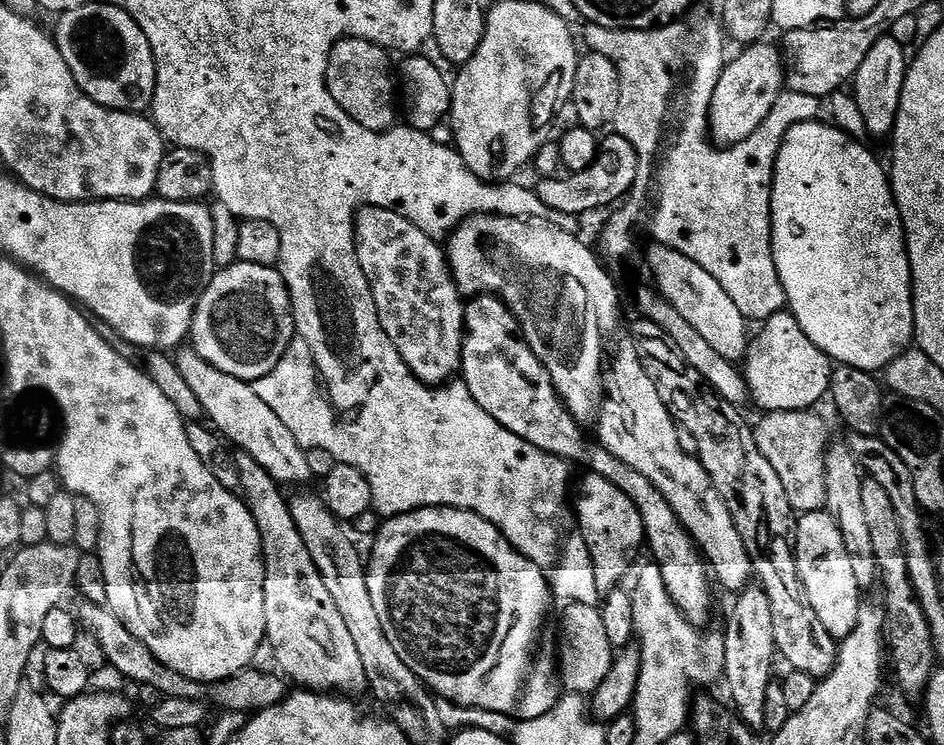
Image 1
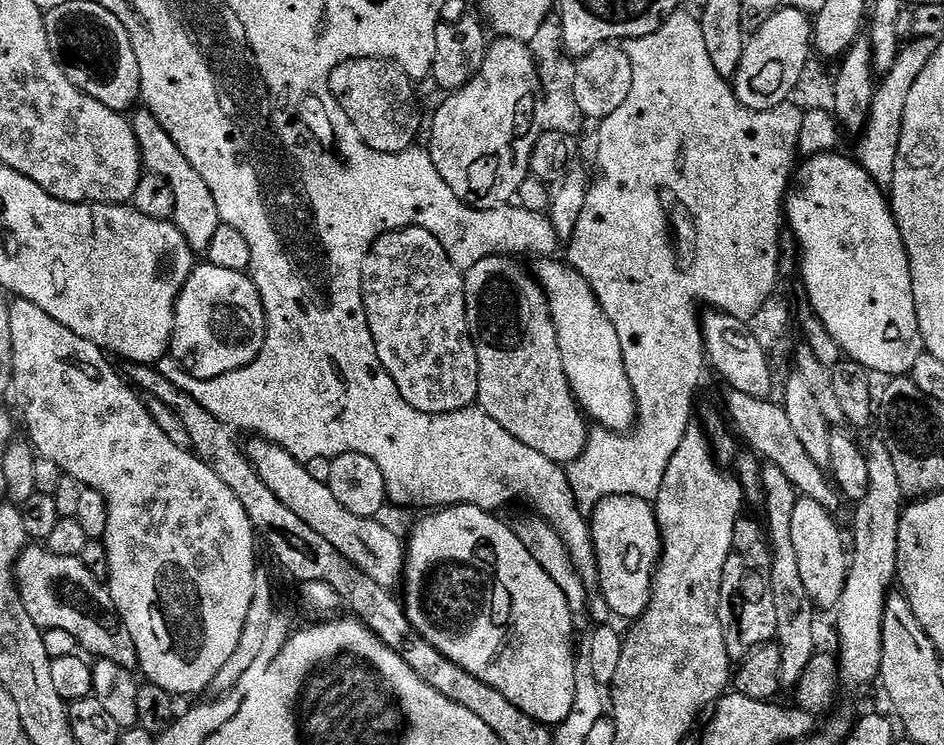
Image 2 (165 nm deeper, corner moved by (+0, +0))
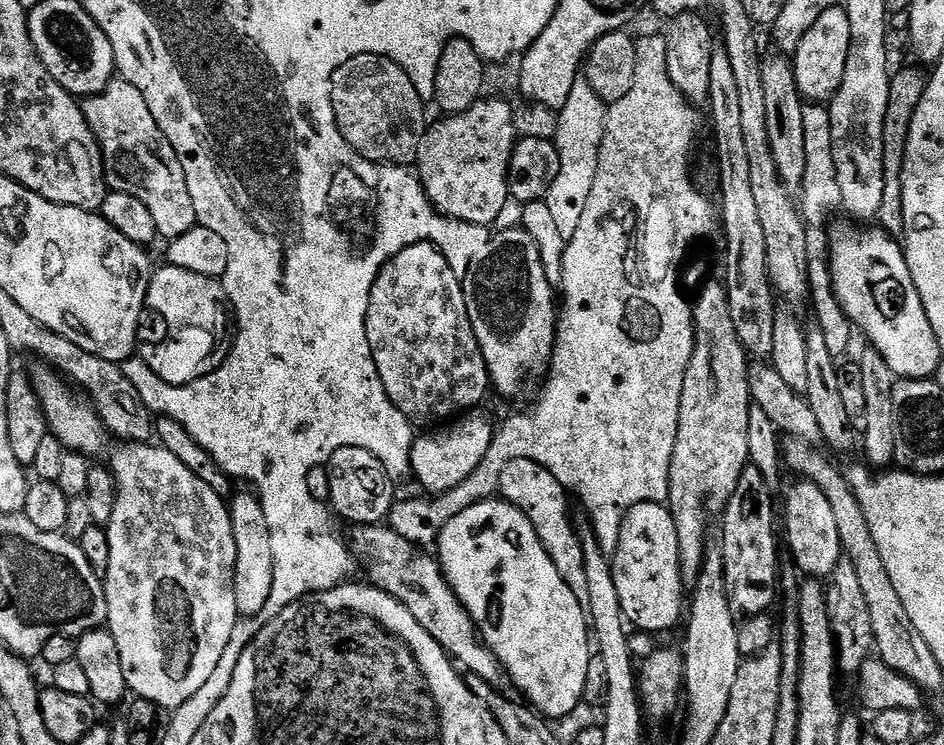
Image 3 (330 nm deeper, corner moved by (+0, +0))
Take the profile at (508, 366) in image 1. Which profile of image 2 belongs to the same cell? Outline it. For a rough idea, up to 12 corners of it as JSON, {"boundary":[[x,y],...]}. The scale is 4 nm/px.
{"boundary":[[510,256],[464,273],[476,398],[555,464],[586,450],[548,299]]}

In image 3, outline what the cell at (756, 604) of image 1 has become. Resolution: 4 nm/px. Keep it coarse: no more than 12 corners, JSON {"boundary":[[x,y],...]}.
{"boundary":[[744,468],[722,513],[737,618],[778,600],[778,508]]}

